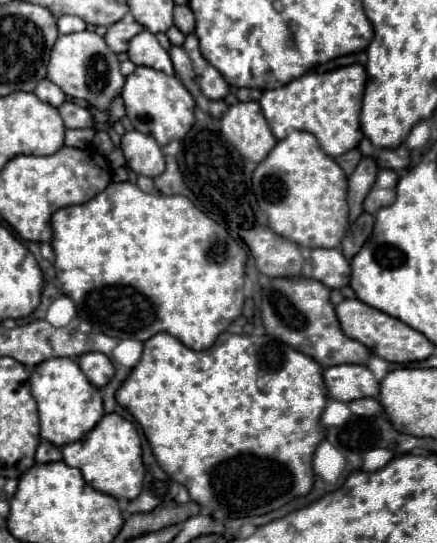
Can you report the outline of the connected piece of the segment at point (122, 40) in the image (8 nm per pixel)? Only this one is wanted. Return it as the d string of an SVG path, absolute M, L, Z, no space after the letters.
M122 19L108 27L108 33L104 39L114 53L122 53L122 51L128 51L130 39L134 35L138 35L140 31L144 31L144 27L140 27L140 23L136 23L134 19Z

